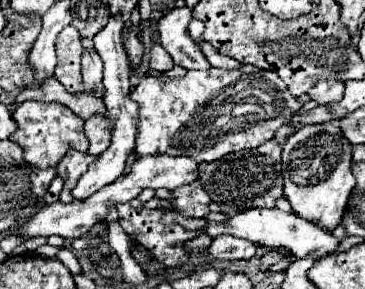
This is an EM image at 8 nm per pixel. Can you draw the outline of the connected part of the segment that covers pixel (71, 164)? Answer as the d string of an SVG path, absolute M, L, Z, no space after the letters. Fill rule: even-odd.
M70 149L70 151L62 157L62 161L58 163L58 175L66 181L64 193L62 193L62 197L66 197L66 199L62 199L62 201L66 201L66 203L72 201L70 191L74 189L74 183L76 183L78 177L88 169L88 165L90 165L92 161L96 161L96 159L98 159L96 155L82 153L82 151L74 151L74 149Z

